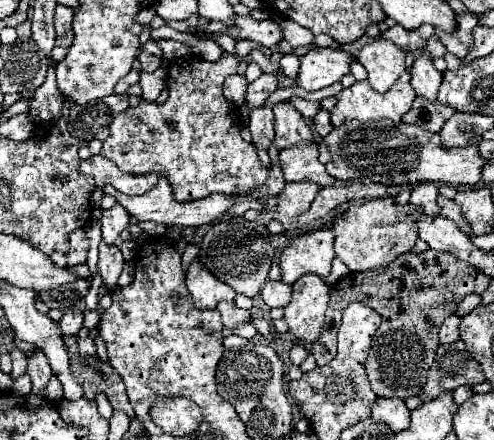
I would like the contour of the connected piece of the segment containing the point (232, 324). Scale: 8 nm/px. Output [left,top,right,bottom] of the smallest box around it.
[217,301,251,329]

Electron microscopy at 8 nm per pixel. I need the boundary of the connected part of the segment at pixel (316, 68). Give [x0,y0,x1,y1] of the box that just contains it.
[297,49,351,91]

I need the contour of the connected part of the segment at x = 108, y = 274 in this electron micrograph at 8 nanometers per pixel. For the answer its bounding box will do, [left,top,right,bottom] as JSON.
[97,243,123,291]

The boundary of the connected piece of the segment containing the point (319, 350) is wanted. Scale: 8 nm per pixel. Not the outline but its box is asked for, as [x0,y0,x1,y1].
[311,249,475,401]

